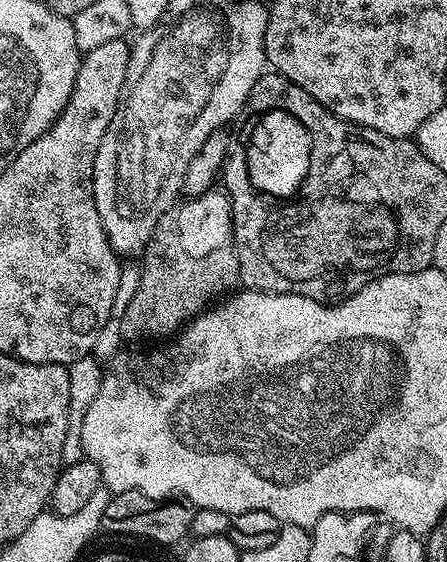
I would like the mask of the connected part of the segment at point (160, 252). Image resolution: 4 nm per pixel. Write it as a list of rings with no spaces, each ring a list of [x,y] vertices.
[[[214,189],[194,199],[186,198],[184,202],[178,202],[163,213],[151,237],[145,242],[144,252],[140,256],[142,259],[139,262],[135,297],[131,297],[131,305],[127,305],[127,310],[123,312],[119,328],[120,334],[125,334],[129,339],[161,339],[164,335],[172,336],[196,319],[210,304],[238,286],[241,266],[237,246],[233,244],[233,205],[228,194],[224,190]]]

